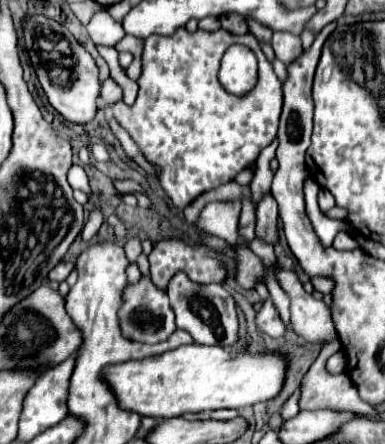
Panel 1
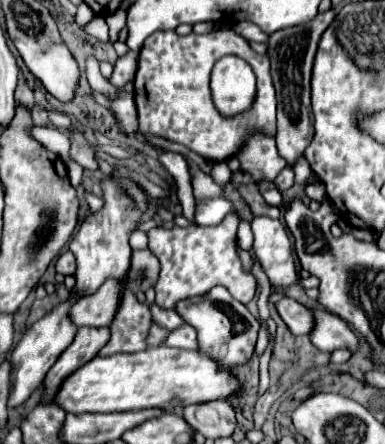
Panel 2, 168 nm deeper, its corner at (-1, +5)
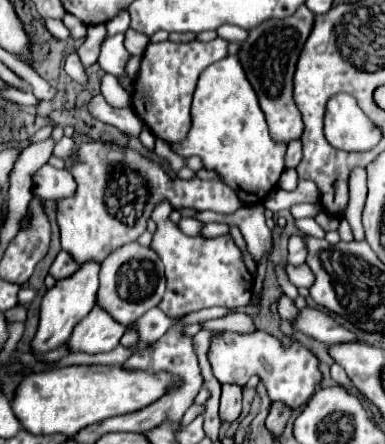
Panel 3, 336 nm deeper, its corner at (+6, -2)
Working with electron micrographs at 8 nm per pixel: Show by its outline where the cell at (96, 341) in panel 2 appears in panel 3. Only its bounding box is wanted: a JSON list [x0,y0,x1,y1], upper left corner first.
[69,308,125,354]

